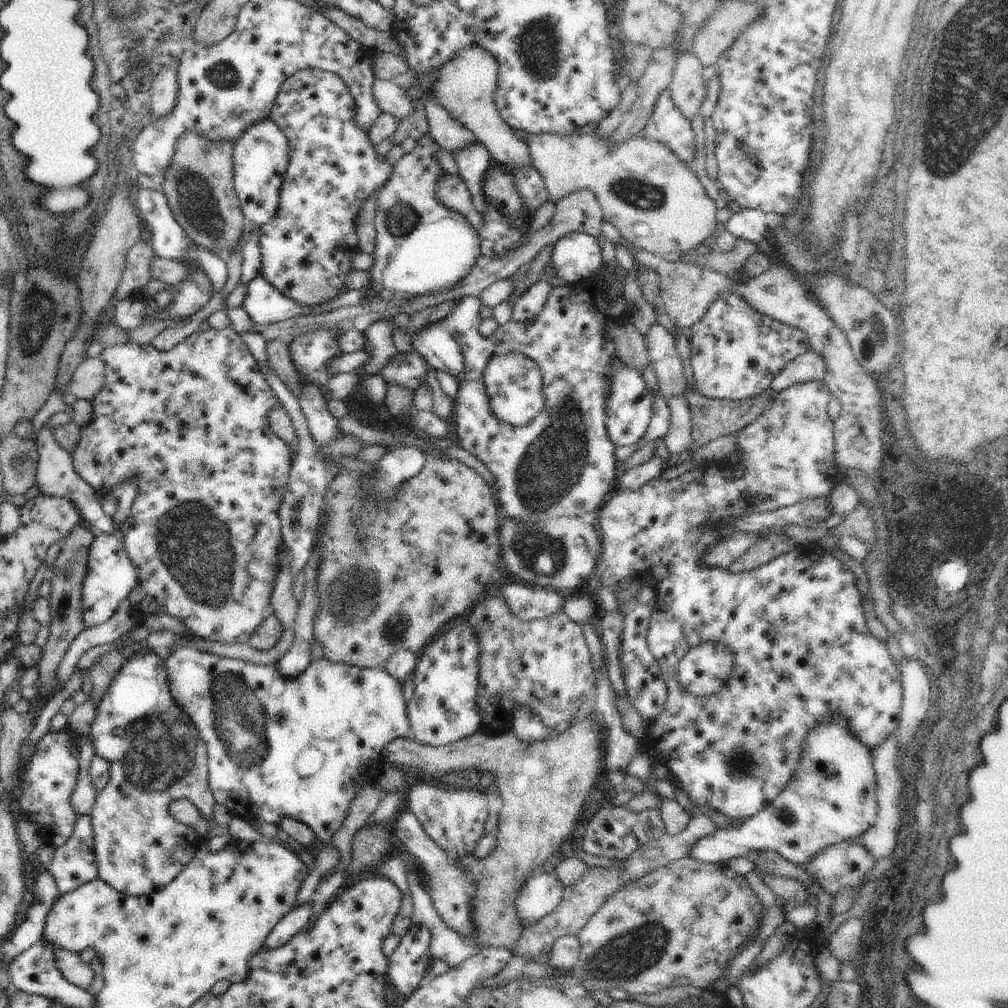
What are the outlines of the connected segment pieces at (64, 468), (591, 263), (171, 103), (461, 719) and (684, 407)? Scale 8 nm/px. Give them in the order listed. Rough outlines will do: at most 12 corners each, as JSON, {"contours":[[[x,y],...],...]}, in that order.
{"contours":[[[42,428],[35,484],[71,500],[97,533],[120,534],[72,455]],[[568,234],[550,264],[569,283],[591,279],[603,266],[598,240]],[[164,69],[151,86],[152,116],[176,106],[178,73]],[[465,618],[418,655],[415,742],[480,731],[482,644]],[[688,395],[667,402],[672,422],[664,439],[671,457],[694,444]]]}

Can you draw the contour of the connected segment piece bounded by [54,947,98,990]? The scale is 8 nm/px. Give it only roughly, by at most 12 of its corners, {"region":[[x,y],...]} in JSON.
{"region":[[54,948],[64,979],[90,988],[97,965],[82,962],[78,953]]}

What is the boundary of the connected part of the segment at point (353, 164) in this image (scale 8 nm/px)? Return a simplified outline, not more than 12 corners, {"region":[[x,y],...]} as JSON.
{"region":[[335,73],[269,117],[291,157],[260,274],[302,307],[347,292],[362,204],[387,183]]}

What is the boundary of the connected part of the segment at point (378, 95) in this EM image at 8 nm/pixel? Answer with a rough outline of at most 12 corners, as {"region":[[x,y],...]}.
{"region":[[374,79],[374,102],[398,121],[413,112],[395,80]]}

